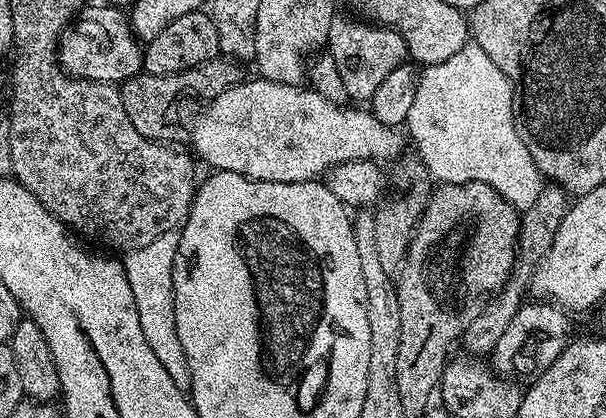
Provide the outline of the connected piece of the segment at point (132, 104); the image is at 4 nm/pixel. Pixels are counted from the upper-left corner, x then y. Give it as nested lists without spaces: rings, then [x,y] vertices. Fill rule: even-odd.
[[[226,57],[210,59],[205,65],[197,65],[193,69],[181,72],[180,75],[148,75],[140,73],[131,79],[126,79],[121,84],[121,94],[125,113],[129,113],[129,121],[133,121],[133,129],[141,133],[146,139],[162,140],[163,122],[171,111],[171,106],[182,95],[196,95],[202,101],[216,99],[225,89],[229,89],[234,83],[244,78],[243,71],[238,62]]]

